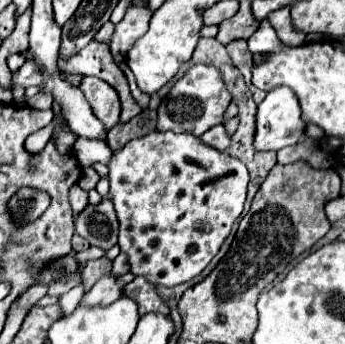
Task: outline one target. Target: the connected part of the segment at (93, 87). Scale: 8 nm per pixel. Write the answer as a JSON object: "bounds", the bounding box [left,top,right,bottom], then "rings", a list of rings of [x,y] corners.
{"bounds":[79,75,121,131],"rings":[[[89,75],[81,79],[79,87],[83,89],[95,117],[105,125],[105,131],[115,127],[119,123],[119,113],[121,113],[117,91],[103,79],[89,77]]]}

